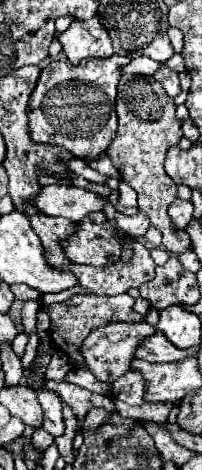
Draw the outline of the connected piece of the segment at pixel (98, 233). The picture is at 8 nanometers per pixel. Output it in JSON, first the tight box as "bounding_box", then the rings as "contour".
{"bounding_box":[62,218,122,266],"contour":[[[84,218],[76,234],[64,240],[62,246],[72,262],[92,264],[92,266],[112,264],[122,254],[118,240],[104,228],[96,226],[90,218]]]}

